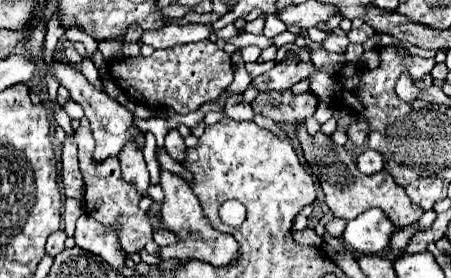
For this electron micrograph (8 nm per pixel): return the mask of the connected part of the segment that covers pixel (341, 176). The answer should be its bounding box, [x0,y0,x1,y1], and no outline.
[295,126,423,226]

